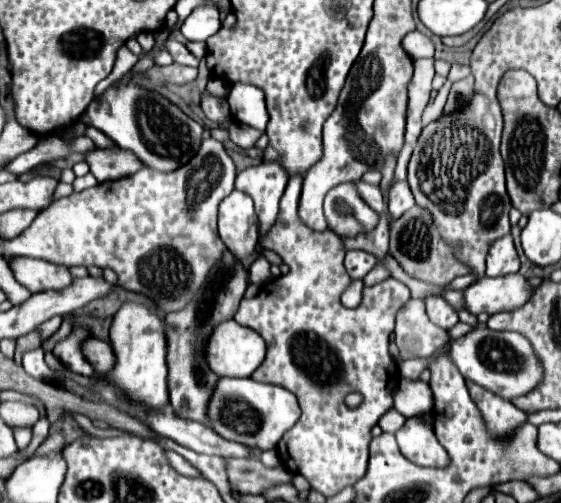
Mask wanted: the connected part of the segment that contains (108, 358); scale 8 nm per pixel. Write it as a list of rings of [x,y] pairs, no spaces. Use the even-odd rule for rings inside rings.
[[[90,338],[84,342],[84,356],[88,358],[88,362],[96,368],[96,374],[110,374],[112,366],[114,366],[114,350],[110,346],[110,342],[106,340],[98,340],[98,338]]]

